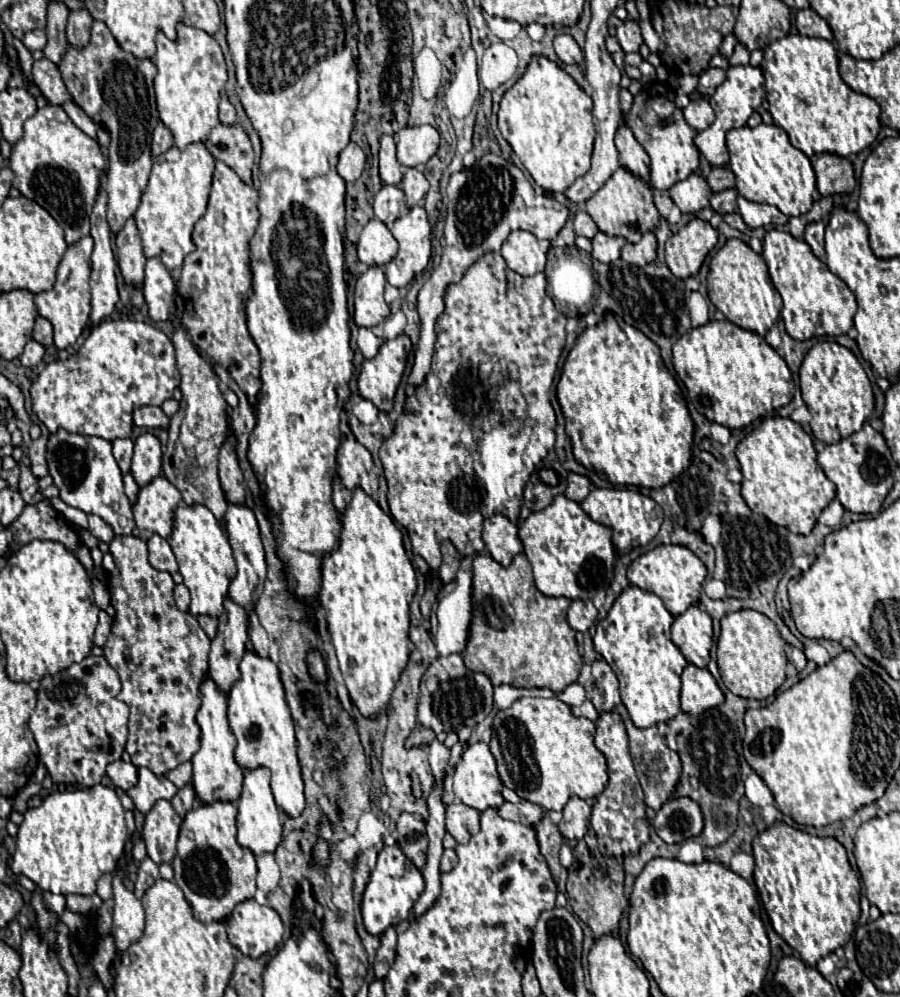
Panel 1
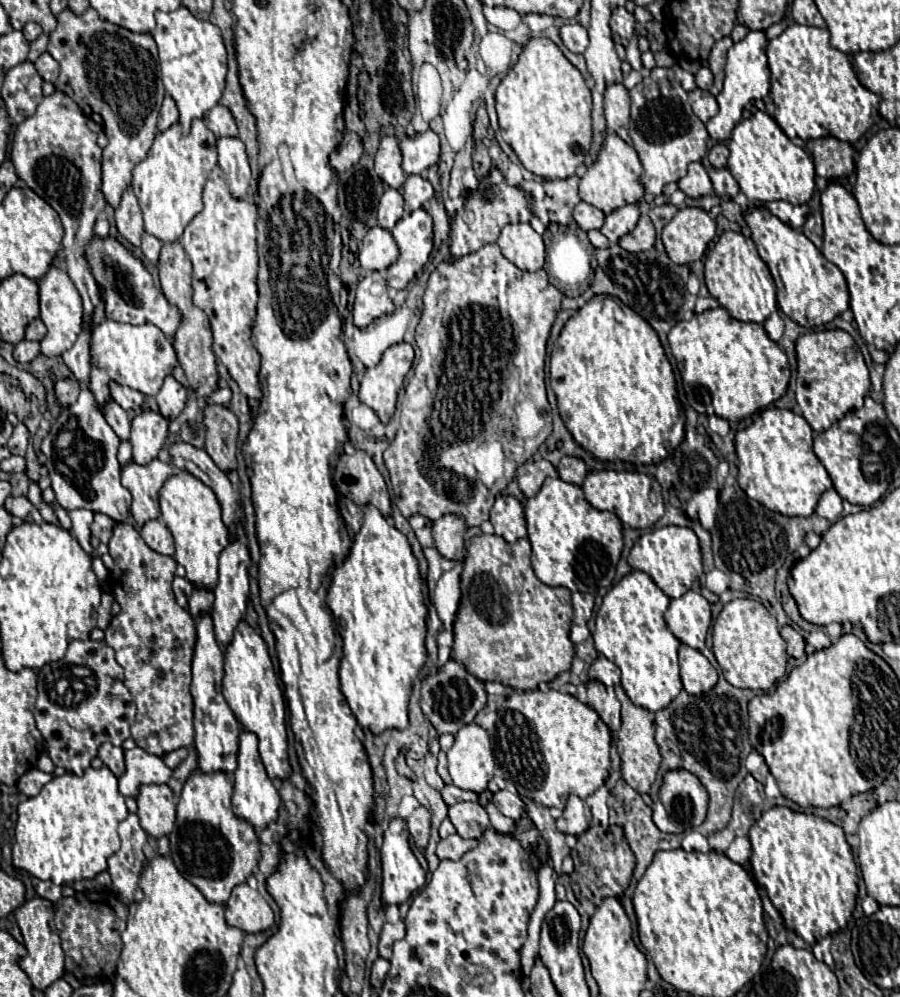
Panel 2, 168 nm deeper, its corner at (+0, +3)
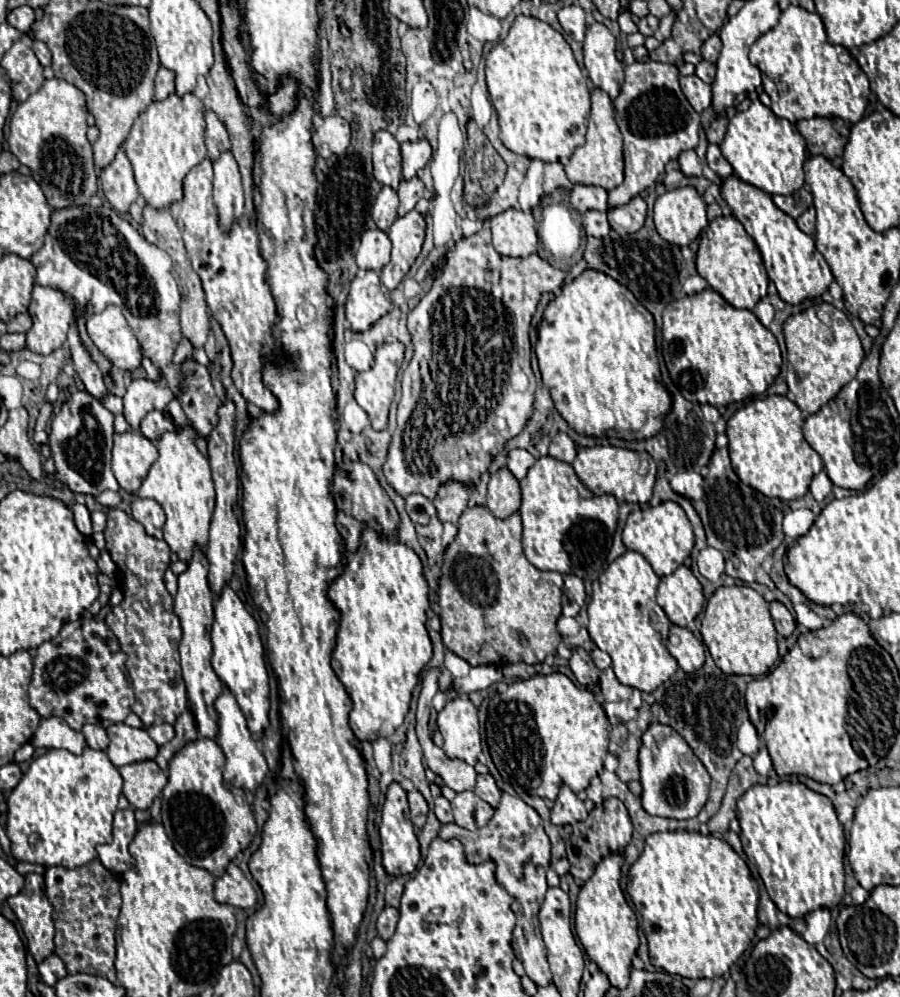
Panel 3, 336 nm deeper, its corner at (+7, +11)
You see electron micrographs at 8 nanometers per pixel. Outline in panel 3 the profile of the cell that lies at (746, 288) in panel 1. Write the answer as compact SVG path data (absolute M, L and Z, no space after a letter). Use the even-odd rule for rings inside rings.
M717 217L703 231L697 251L697 273L737 309L753 309L767 295L769 278L761 253L735 217Z

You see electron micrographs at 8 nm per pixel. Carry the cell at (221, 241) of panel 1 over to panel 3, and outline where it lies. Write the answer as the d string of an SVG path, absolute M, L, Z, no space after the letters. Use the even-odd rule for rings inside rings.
M205 159L185 177L185 199L173 203L171 215L177 221L191 265L203 283L207 305L215 321L221 325L233 359L231 377L239 393L263 411L275 411L277 399L261 381L261 357L279 357L279 349L271 337L271 325L277 323L277 311L271 291L265 283L267 263L259 253L259 239L251 223L237 223L237 235L225 235L219 225L219 213L213 203L213 167Z

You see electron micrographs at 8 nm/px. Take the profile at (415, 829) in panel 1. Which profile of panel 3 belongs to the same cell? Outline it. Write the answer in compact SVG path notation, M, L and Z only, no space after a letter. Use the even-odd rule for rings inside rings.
M419 791L409 793L409 809L411 809L411 821L413 821L415 829L421 829L425 825L429 807L427 807L427 803Z

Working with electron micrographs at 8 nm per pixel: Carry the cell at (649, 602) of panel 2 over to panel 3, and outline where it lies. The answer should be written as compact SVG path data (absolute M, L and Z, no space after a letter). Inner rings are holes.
M627 551L625 555L617 557L605 573L601 573L587 605L587 631L593 643L611 655L611 667L619 683L643 693L653 693L661 683L669 681L679 667L667 651L667 635L671 623L655 601L659 581L661 579L655 575L641 553Z

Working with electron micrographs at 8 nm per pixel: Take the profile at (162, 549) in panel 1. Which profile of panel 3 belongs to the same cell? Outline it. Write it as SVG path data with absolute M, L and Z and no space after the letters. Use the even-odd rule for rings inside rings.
M135 499L133 501L133 519L139 521L145 527L145 533L155 537L155 539L163 539L163 525L165 525L165 513L159 507L157 501L153 499Z

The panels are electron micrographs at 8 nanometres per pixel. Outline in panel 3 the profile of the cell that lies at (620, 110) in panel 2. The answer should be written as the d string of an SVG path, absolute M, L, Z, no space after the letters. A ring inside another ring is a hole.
M593 23L585 35L585 69L595 89L617 99L623 85L623 63L615 57L615 37L603 23Z

